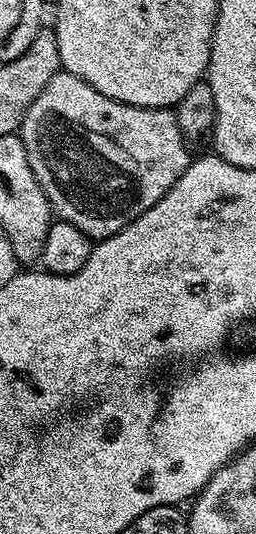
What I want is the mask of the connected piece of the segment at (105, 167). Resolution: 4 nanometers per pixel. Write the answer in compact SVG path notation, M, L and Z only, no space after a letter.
M66 72L55 74L53 80L49 80L49 84L45 84L45 92L41 92L41 96L37 96L37 100L33 100L21 127L21 137L25 144L25 152L29 156L29 168L33 168L33 176L37 176L37 184L45 192L54 217L58 221L73 224L73 228L81 228L81 232L85 232L92 240L102 240L113 236L121 228L125 228L133 220L137 220L137 216L141 216L141 212L153 208L153 204L157 204L157 200L161 200L165 196L165 192L169 192L169 188L173 188L173 184L177 184L177 180L181 180L181 176L187 170L187 165L193 161L193 154L187 151L189 143L177 124L174 109L158 110L157 108L130 106L124 102L118 102L109 96L101 96L101 92L97 92L97 88L85 84L85 80Z

